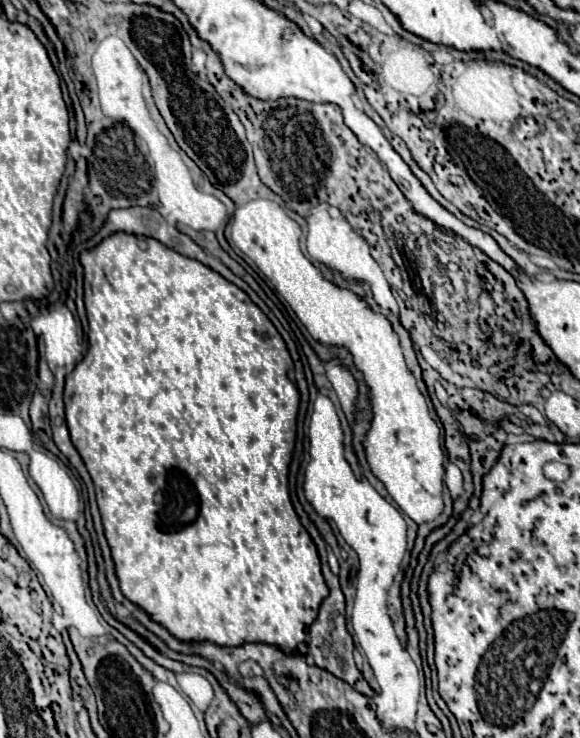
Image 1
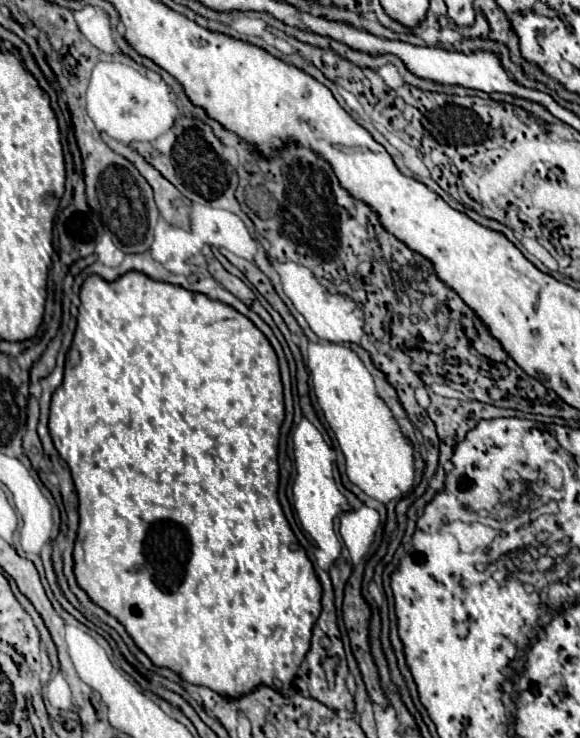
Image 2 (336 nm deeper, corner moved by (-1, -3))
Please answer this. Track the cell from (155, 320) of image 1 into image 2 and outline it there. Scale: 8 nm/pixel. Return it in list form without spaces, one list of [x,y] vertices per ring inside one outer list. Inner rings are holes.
[[[127,272],[113,284],[89,276],[79,298],[89,318],[81,318],[77,324],[65,362],[65,380],[53,394],[49,416],[49,434],[71,470],[79,498],[79,530],[73,548],[73,572],[79,588],[87,592],[93,604],[125,626],[127,634],[155,666],[173,670],[189,684],[207,686],[231,700],[253,692],[261,684],[273,686],[275,680],[281,682],[281,690],[287,690],[309,650],[311,628],[321,612],[321,584],[277,500],[277,442],[285,408],[275,350],[251,320],[233,312],[227,304],[171,284],[157,284],[139,272]],[[135,566],[141,566],[141,570],[131,572]]]

